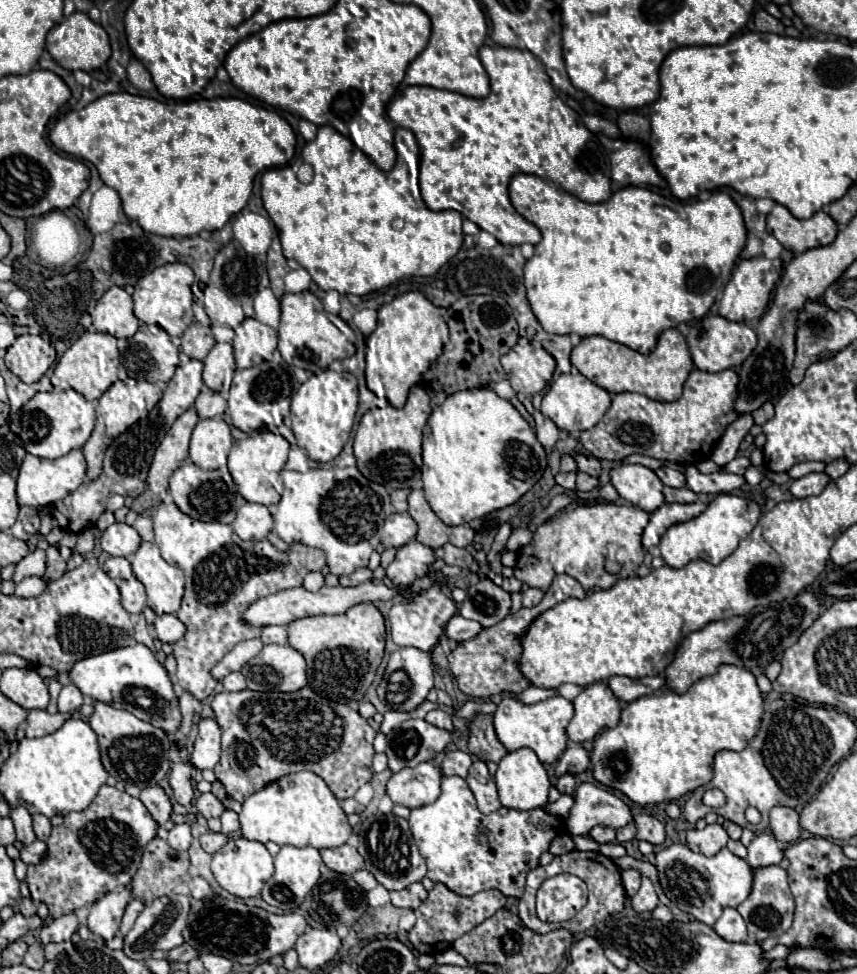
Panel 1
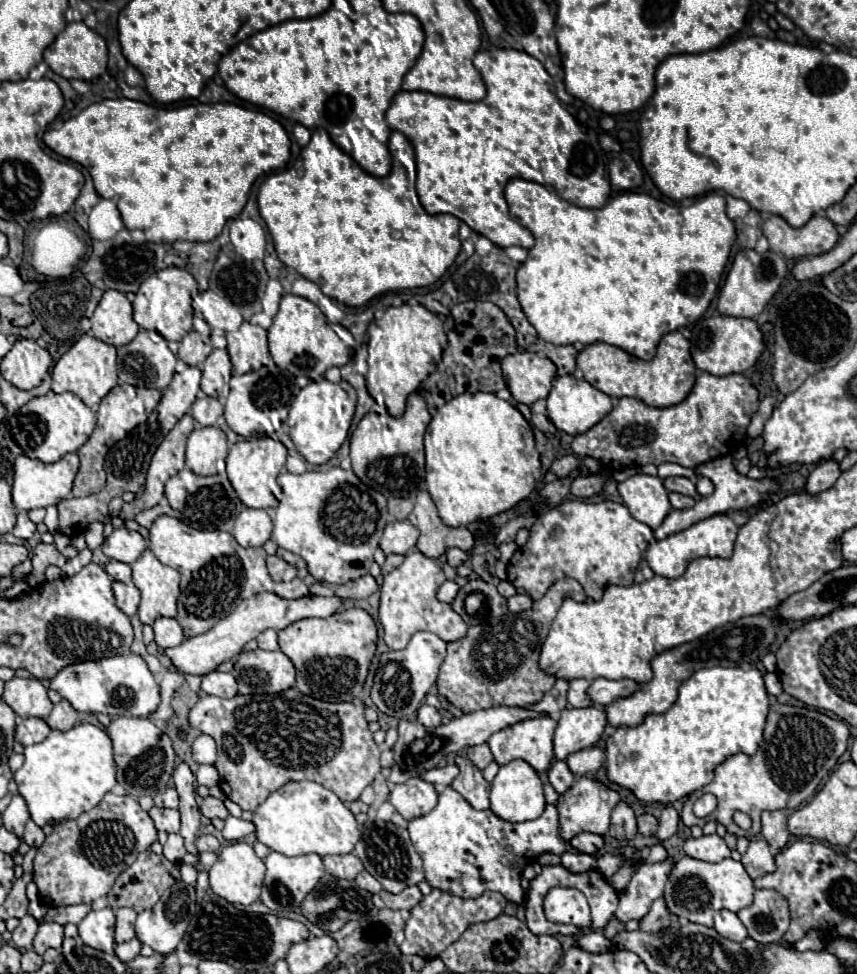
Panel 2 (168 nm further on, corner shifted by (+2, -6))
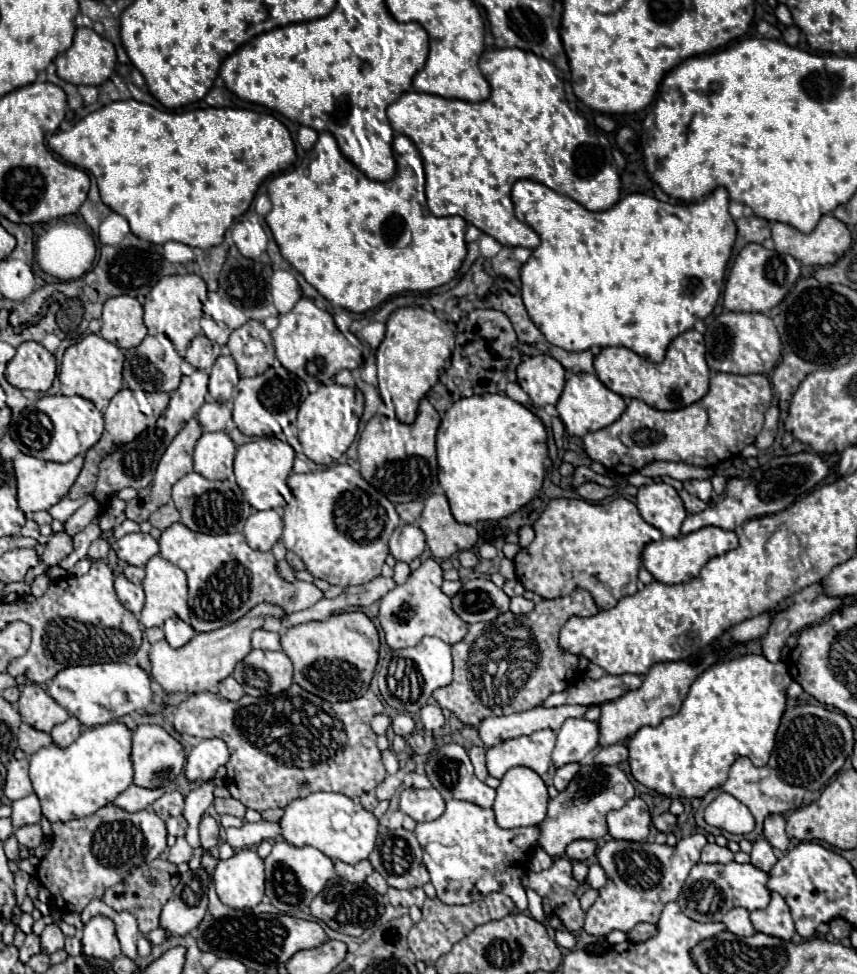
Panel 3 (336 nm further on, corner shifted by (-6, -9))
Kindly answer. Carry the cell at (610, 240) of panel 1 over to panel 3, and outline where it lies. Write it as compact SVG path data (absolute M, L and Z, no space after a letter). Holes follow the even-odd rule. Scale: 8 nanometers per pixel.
M517 180L513 190L511 190L511 200L515 204L515 216L521 222L529 224L541 238L541 244L533 250L531 258L521 268L521 298L523 298L523 304L527 308L529 318L535 322L535 326L545 334L545 338L551 344L555 344L563 350L569 350L569 352L583 352L583 350L589 350L593 346L601 346L601 348L625 346L625 348L637 352L639 356L645 356L651 362L661 362L665 358L665 350L667 350L669 342L675 336L693 328L693 324L697 320L707 318L713 312L715 302L717 302L721 288L723 288L725 268L727 268L727 262L731 258L731 248L735 242L735 234L737 234L735 222L727 210L729 208L729 194L725 188L717 188L715 192L711 192L707 198L703 198L699 202L682 204L665 204L665 202L659 202L657 198L651 198L646 194L630 193L605 212L591 212L591 210L583 208L581 204L577 204L575 200L547 188L545 184L539 184L533 180Z

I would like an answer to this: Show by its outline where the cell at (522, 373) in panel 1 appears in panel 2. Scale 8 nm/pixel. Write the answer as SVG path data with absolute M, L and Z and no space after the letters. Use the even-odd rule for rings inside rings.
M529 351L507 355L501 361L501 369L507 381L507 389L519 403L525 405L531 405L537 399L545 399L557 375L557 369L549 359Z

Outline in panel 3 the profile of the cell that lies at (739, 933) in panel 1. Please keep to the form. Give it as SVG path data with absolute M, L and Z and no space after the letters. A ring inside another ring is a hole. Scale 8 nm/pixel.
M733 908L725 914L723 918L723 924L727 926L729 932L737 934L737 936L753 936L755 934L755 928L749 920L749 912L745 908Z

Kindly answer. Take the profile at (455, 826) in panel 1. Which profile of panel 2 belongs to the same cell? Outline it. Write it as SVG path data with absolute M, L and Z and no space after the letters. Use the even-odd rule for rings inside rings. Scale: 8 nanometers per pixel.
M445 787L439 793L437 807L417 819L409 821L409 835L415 851L423 859L425 881L447 893L469 899L479 897L485 891L501 893L507 901L517 905L523 903L521 871L541 853L551 851L563 855L567 851L567 841L559 833L559 815L555 805L547 805L543 815L525 821L509 823L499 819L491 809L473 809L455 789Z

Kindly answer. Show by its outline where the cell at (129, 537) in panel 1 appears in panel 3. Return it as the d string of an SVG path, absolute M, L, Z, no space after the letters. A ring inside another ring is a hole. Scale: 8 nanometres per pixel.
M143 532L127 534L121 540L115 540L111 546L117 552L119 560L133 566L145 566L149 558L159 554L157 540L151 538L151 534L143 534Z

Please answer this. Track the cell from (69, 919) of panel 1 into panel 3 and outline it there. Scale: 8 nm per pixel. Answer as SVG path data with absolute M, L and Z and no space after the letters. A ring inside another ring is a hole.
M47 924L43 934L41 934L41 952L43 954L53 954L55 950L61 950L65 944L65 936L55 924Z

